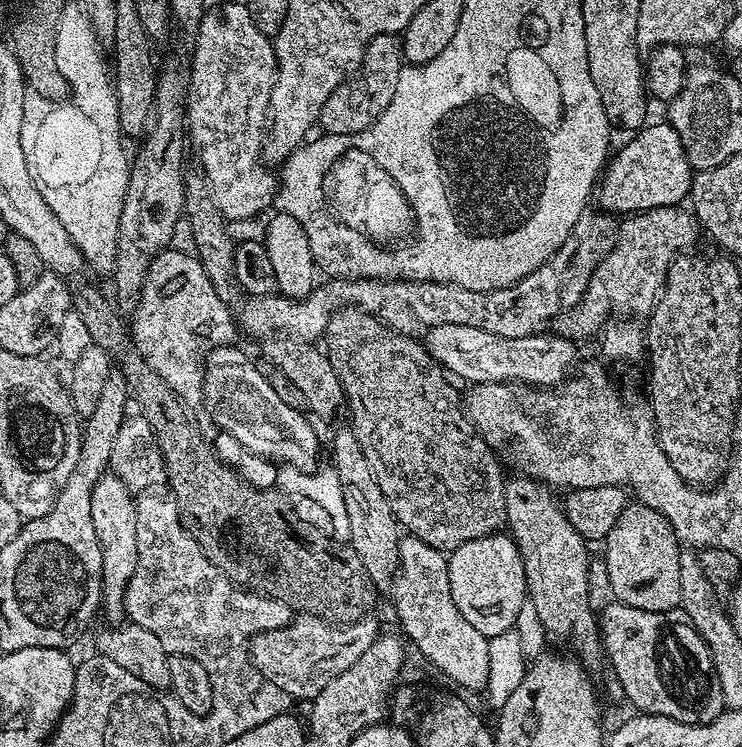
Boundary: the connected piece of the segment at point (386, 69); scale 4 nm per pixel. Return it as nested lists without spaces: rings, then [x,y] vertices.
[[[391,32],[378,34],[364,51],[362,67],[359,69],[360,80],[353,79],[341,84],[334,90],[334,94],[330,94],[330,98],[326,98],[326,106],[322,106],[318,121],[325,133],[330,136],[356,138],[366,131],[390,104],[390,98],[394,96],[394,86],[398,86],[401,67],[401,37]]]

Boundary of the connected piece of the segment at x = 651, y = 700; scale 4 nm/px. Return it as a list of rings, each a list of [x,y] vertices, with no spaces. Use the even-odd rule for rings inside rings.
[[[612,602],[599,617],[598,629],[606,664],[612,667],[614,680],[621,684],[623,699],[628,699],[637,713],[665,716],[687,724],[705,724],[714,722],[718,714],[726,711],[722,686],[718,686],[718,674],[712,665],[710,650],[679,607],[668,612],[655,612]]]

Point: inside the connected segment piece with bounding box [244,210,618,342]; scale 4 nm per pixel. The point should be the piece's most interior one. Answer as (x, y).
(523, 309)

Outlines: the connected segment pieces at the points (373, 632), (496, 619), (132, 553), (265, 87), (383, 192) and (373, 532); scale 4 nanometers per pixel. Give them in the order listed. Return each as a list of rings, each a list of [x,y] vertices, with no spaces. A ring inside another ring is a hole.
[[[297,615],[286,626],[259,632],[250,641],[252,665],[293,701],[315,700],[319,692],[326,690],[326,685],[342,674],[342,670],[350,670],[350,666],[366,654],[378,635],[375,622],[370,620],[372,618],[348,622],[345,628],[336,628],[340,626],[324,618],[319,620],[316,616]]]
[[[511,535],[474,538],[452,549],[448,557],[451,597],[466,622],[488,639],[511,631],[528,598],[524,561]]]
[[[103,474],[94,482],[90,494],[90,522],[94,524],[94,534],[98,534],[98,546],[102,550],[102,612],[112,622],[124,616],[124,591],[138,564],[135,508],[133,493],[117,476]]]
[[[244,2],[228,4],[224,12],[205,11],[196,43],[190,53],[192,82],[186,101],[186,136],[200,159],[199,167],[212,191],[218,210],[229,221],[248,220],[263,208],[271,209],[276,199],[278,176],[262,159],[270,119],[268,103],[276,81],[276,50],[273,41],[254,26]]]
[[[352,146],[338,157],[325,175],[323,188],[326,201],[333,215],[343,227],[354,231],[355,235],[371,240],[376,244],[402,242],[415,231],[415,216],[408,199],[397,184],[388,182],[389,174],[382,170],[368,151]]]
[[[344,426],[333,434],[330,464],[337,474],[342,500],[346,506],[347,521],[350,522],[348,544],[358,554],[363,569],[377,589],[389,589],[391,581],[396,577],[402,529],[396,522],[395,514],[390,510],[390,502],[386,502],[386,494],[382,494],[378,482],[374,482],[370,462],[366,462],[366,454],[362,454],[362,446],[358,446],[358,438],[352,433],[351,427]]]

